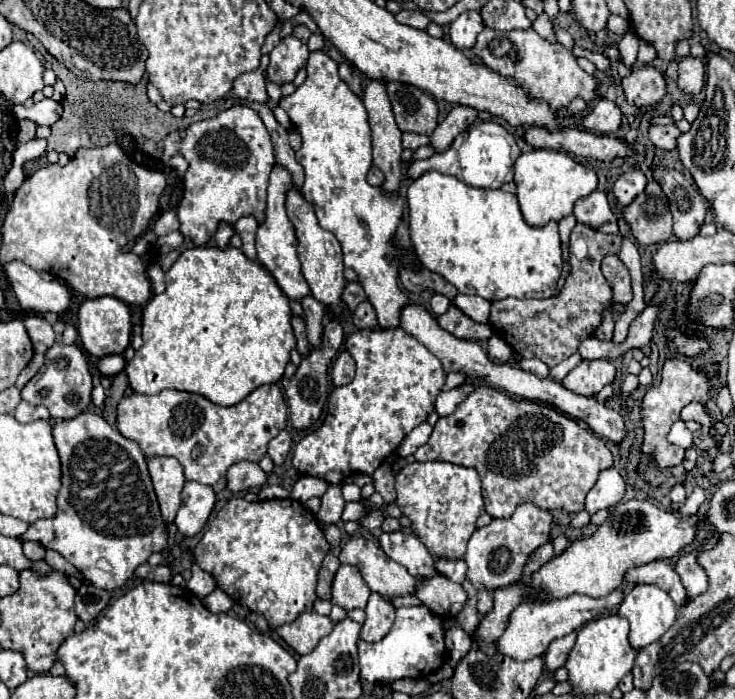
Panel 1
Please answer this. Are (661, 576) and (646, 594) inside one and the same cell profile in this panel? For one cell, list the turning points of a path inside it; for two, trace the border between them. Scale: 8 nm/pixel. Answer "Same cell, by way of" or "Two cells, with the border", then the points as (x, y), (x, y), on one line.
Two cells, with the border (632, 586), (642, 584), (656, 585), (657, 587), (663, 589), (663, 591), (666, 591), (671, 596), (671, 599), (673, 599), (673, 601), (679, 607)

